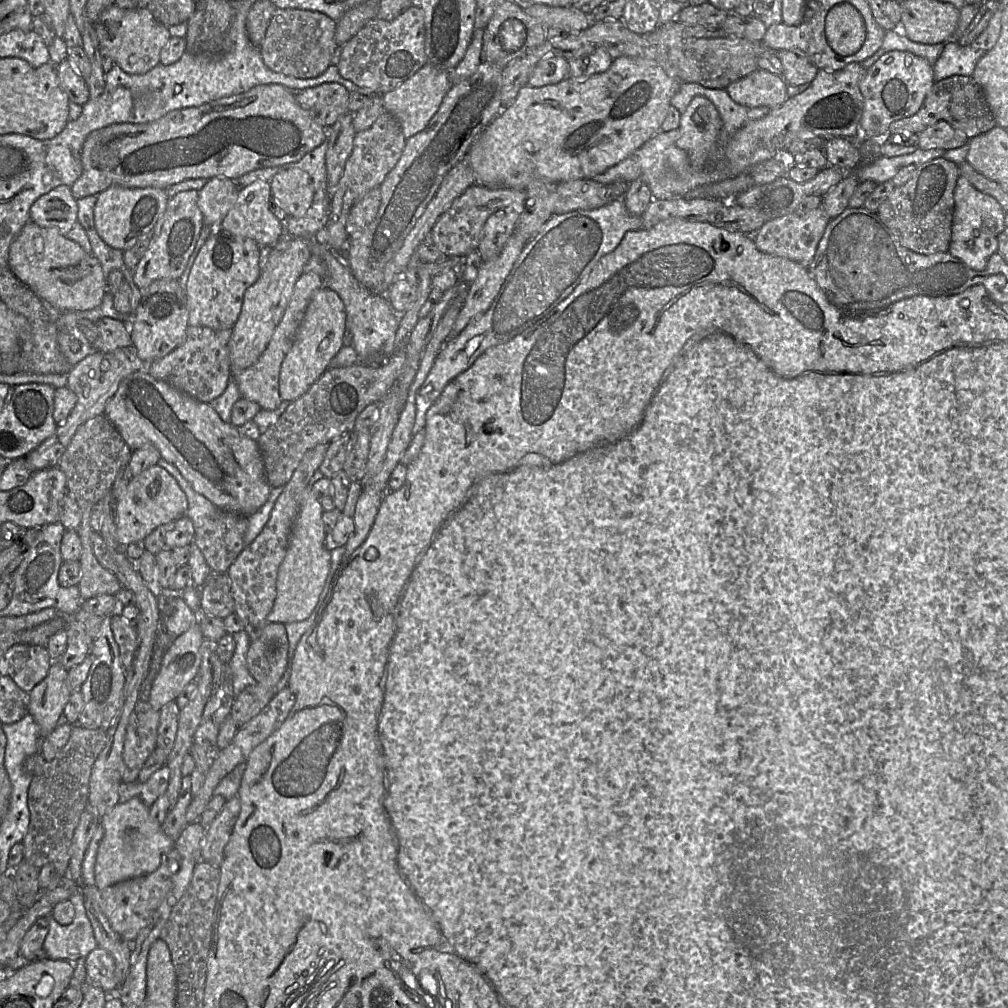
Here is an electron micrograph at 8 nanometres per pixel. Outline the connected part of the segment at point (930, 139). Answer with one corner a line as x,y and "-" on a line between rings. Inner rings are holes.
939,121
918,134
918,148
922,150
952,150
969,143
970,139
949,123

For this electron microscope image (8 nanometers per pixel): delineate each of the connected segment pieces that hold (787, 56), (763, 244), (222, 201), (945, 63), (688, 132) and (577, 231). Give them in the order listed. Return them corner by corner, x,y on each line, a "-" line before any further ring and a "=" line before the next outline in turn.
781,50
776,54
783,66
781,76
788,85
810,84
817,75
819,69
802,50
=
821,206
804,215
797,215
794,212
766,221
755,232
754,242
757,249
763,253
785,258
808,268
829,221
829,216
=
222,177
208,179
198,191
198,207
203,223
210,228
221,228
221,222
235,204
239,187
234,180
=
955,40
944,43
943,51
933,65
934,82
955,76
972,76
980,58
985,54
971,46
962,47
=
694,97
681,114
676,141
687,153
692,168
703,168
721,127
722,120
714,104
705,97
=
624,199
613,200
596,209
552,214
528,240
490,308
471,319
458,335
449,338
436,356
416,394
412,436
424,429
428,409
451,381
489,348
504,344
538,324
571,294
602,256
619,245
628,231
638,229
641,229
641,216
629,213

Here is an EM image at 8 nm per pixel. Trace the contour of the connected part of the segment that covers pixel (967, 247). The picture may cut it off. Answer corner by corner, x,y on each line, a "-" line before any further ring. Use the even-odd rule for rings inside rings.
961,175
957,181
954,198
952,237
948,252
973,270
984,270
990,256
998,252
998,235
1006,227
1005,211
993,197
977,190

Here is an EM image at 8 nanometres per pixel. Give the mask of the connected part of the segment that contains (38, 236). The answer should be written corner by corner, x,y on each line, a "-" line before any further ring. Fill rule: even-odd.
29,221
11,243
8,267
14,276
40,299
46,300
59,310
88,311
99,307
107,291
107,282
101,265
92,254
85,252
79,244
68,239
56,228
45,228

